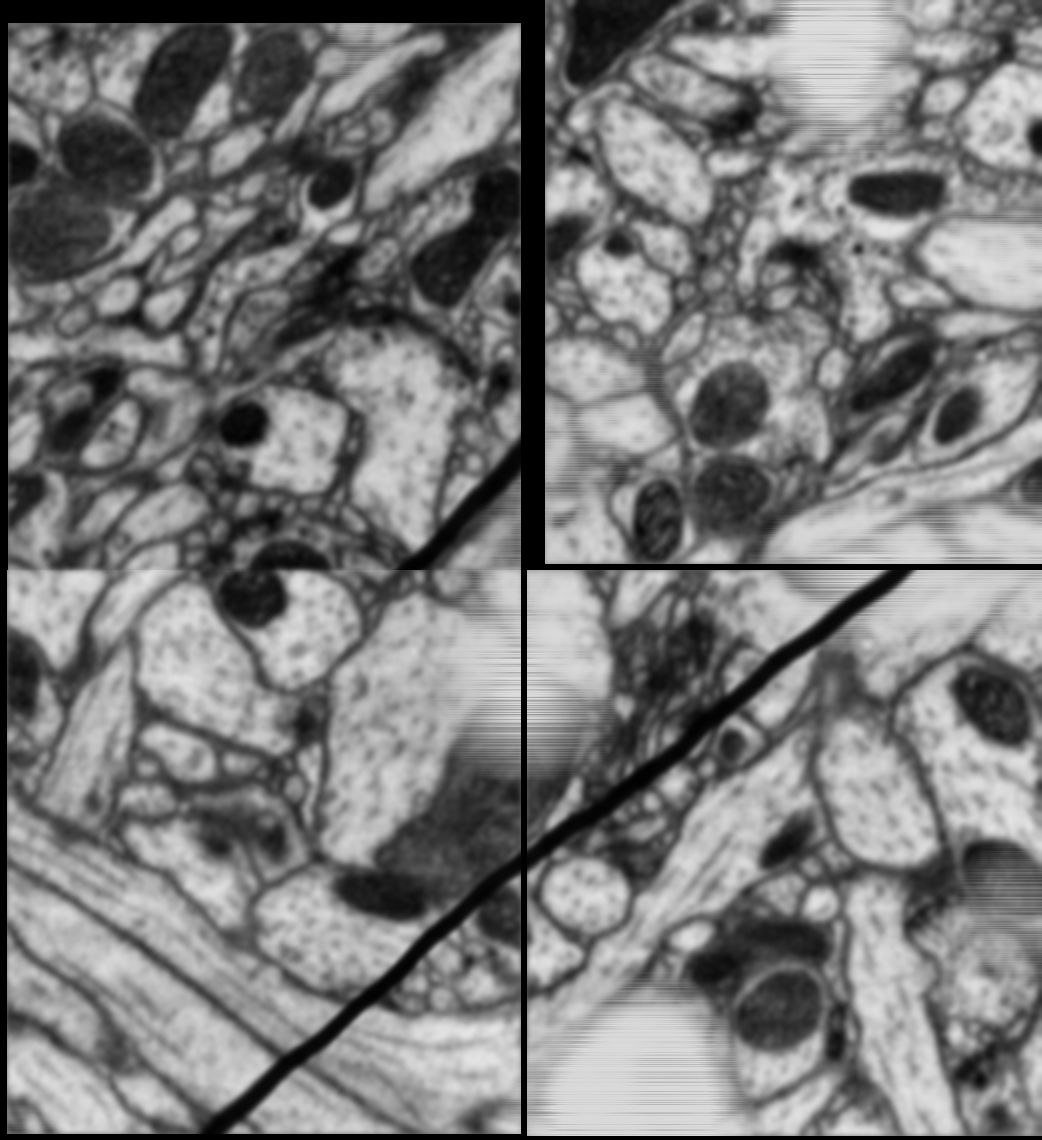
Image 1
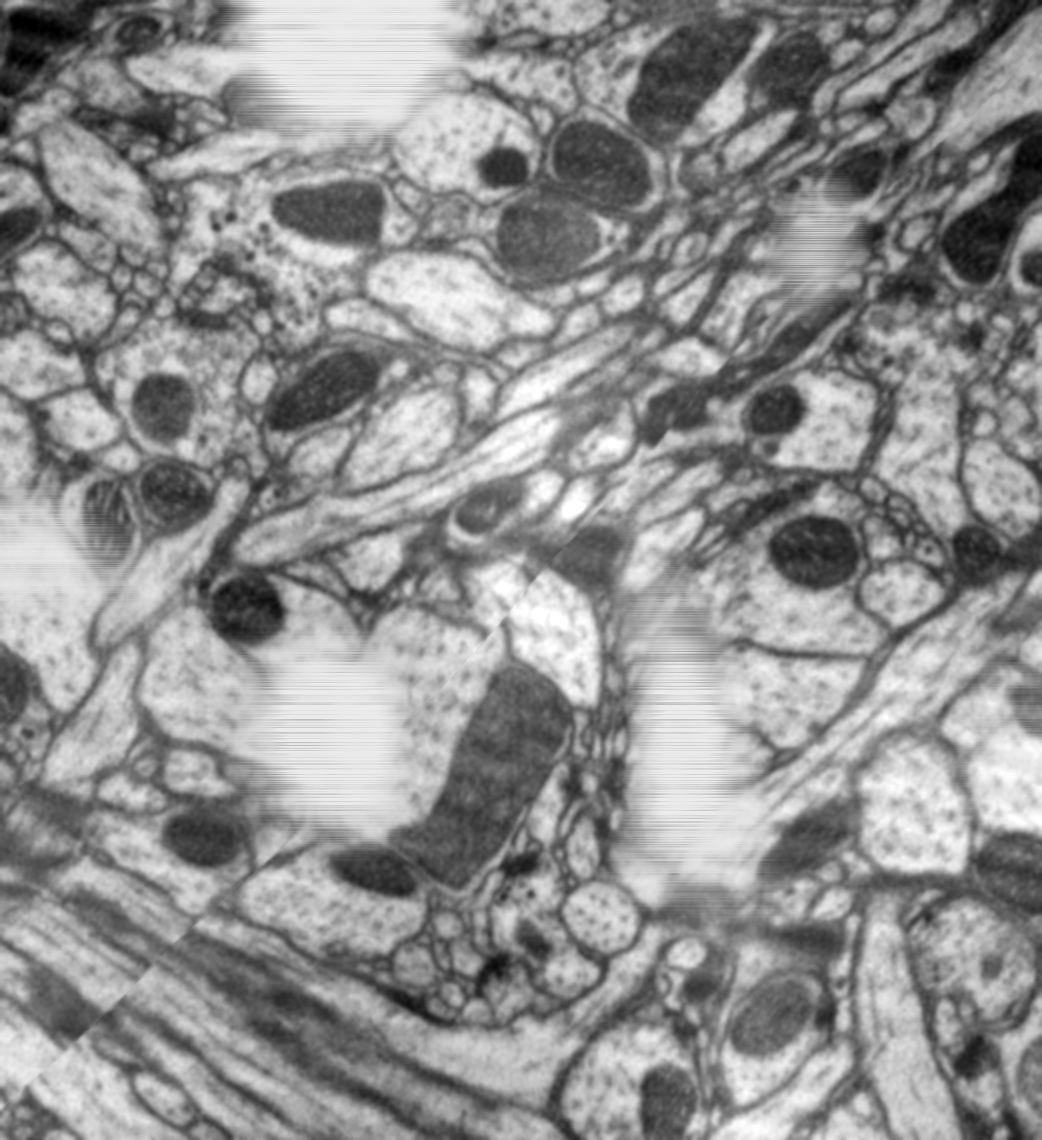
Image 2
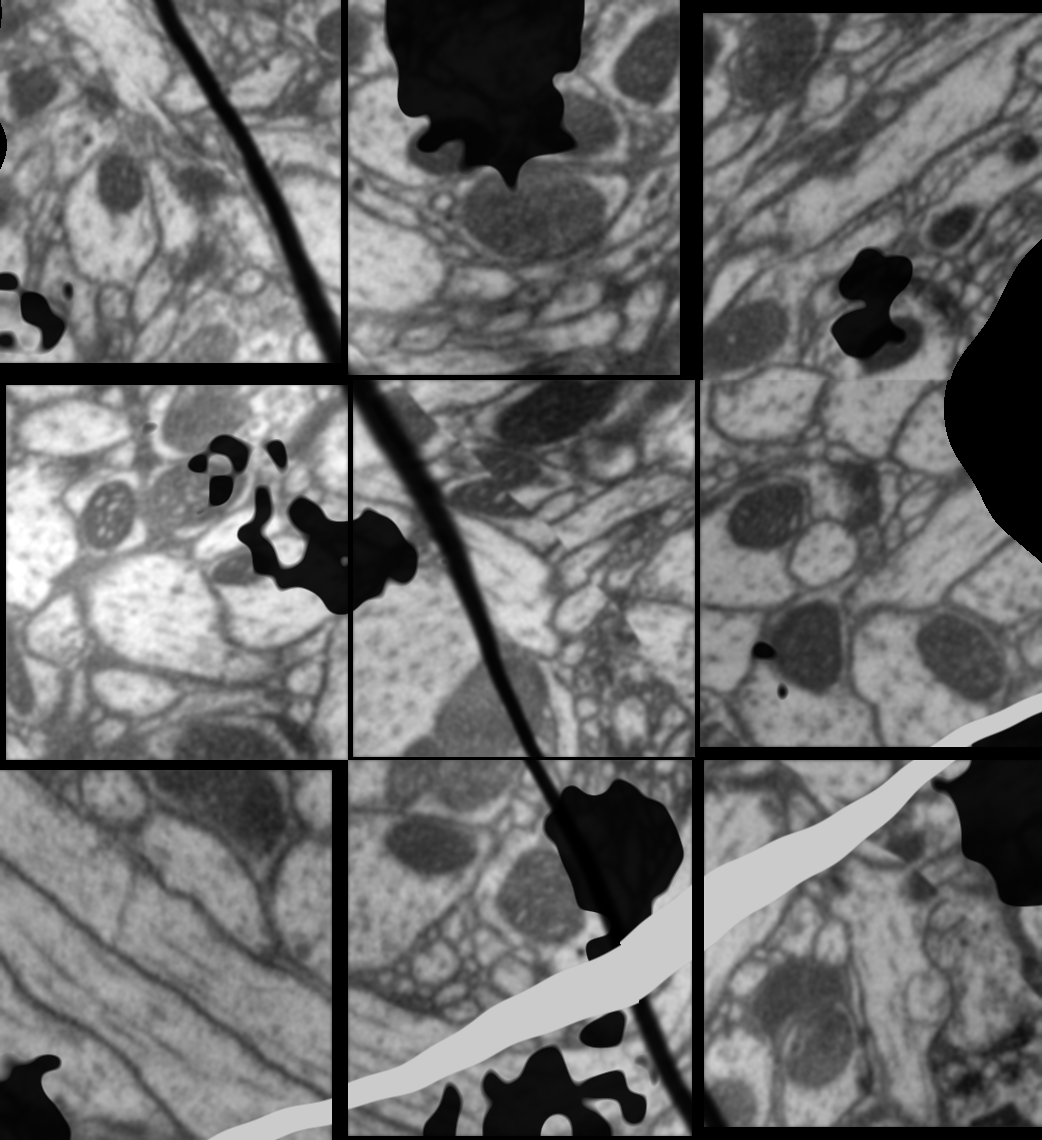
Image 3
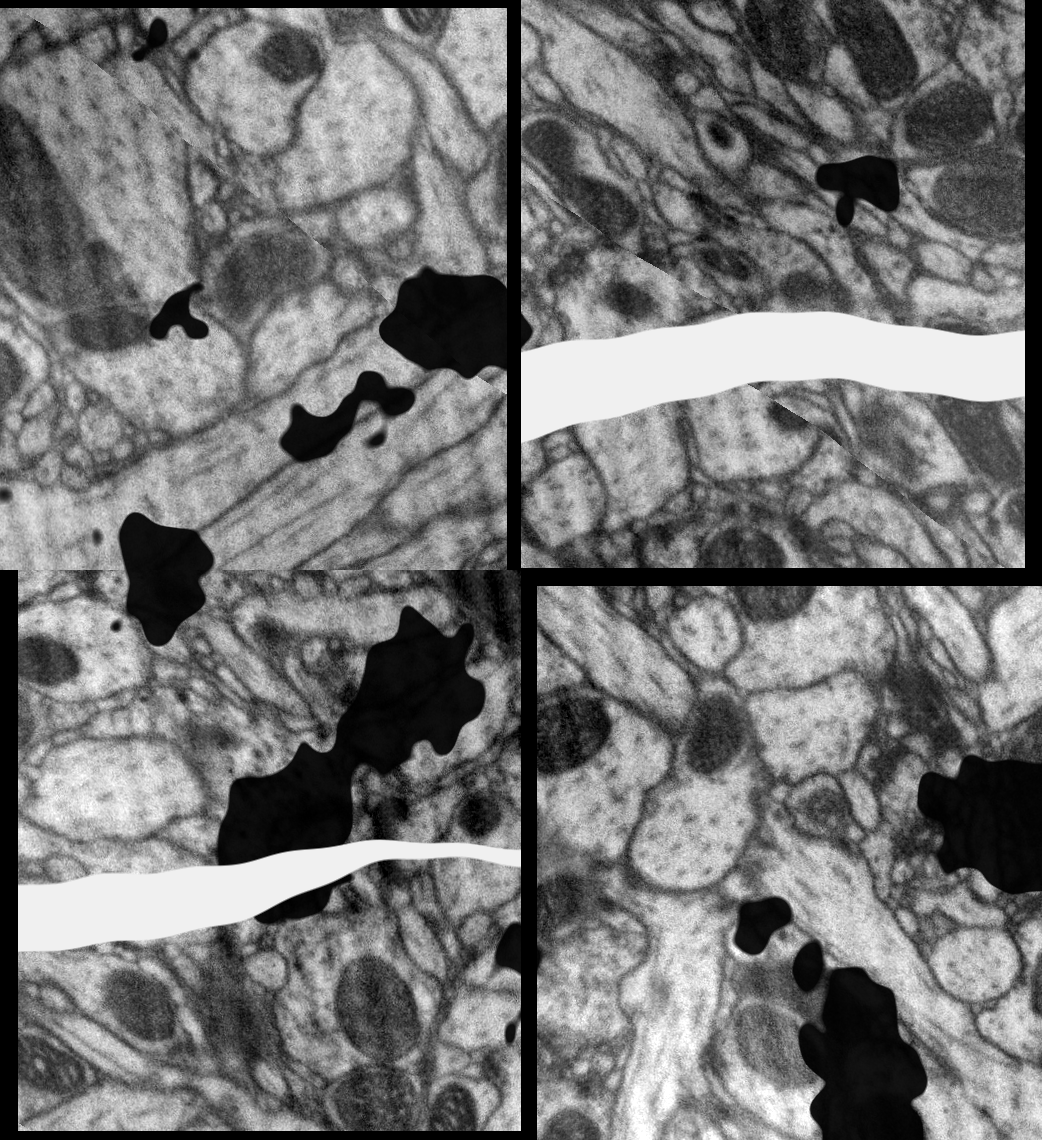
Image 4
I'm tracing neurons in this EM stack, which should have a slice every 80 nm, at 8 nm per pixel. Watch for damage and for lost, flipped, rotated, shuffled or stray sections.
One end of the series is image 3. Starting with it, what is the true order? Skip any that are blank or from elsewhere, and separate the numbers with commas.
3, 4, 1, 2

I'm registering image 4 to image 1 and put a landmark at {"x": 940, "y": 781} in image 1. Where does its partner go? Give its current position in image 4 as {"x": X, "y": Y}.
{"x": 619, "y": 814}

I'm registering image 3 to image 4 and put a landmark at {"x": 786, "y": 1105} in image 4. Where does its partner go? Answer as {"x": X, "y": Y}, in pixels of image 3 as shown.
{"x": 808, "y": 1111}

